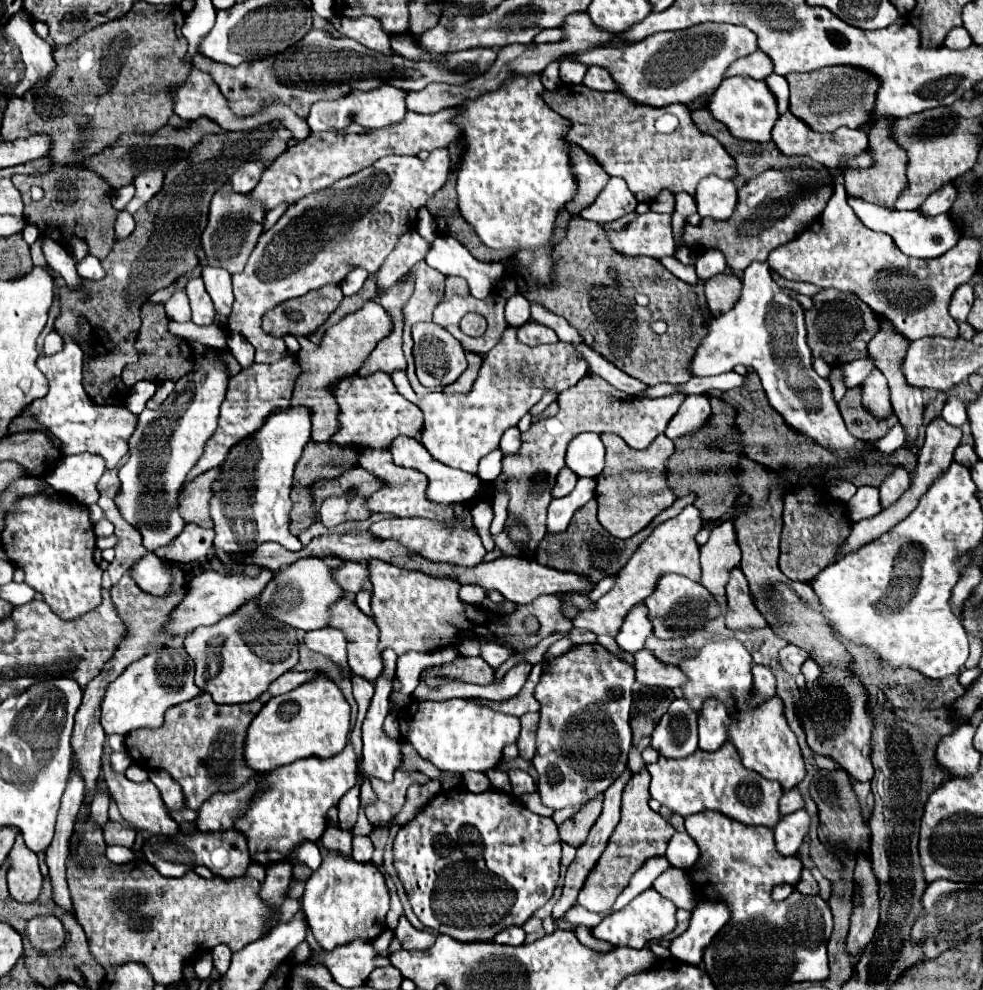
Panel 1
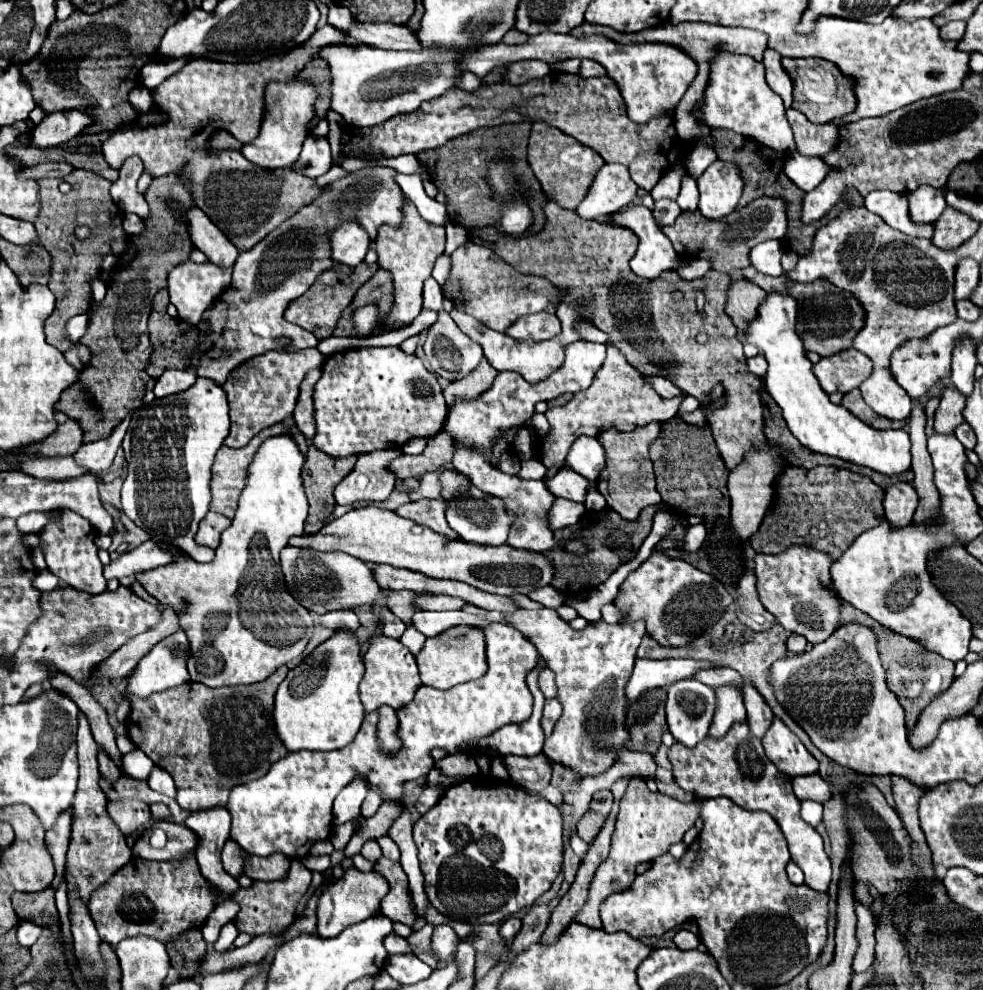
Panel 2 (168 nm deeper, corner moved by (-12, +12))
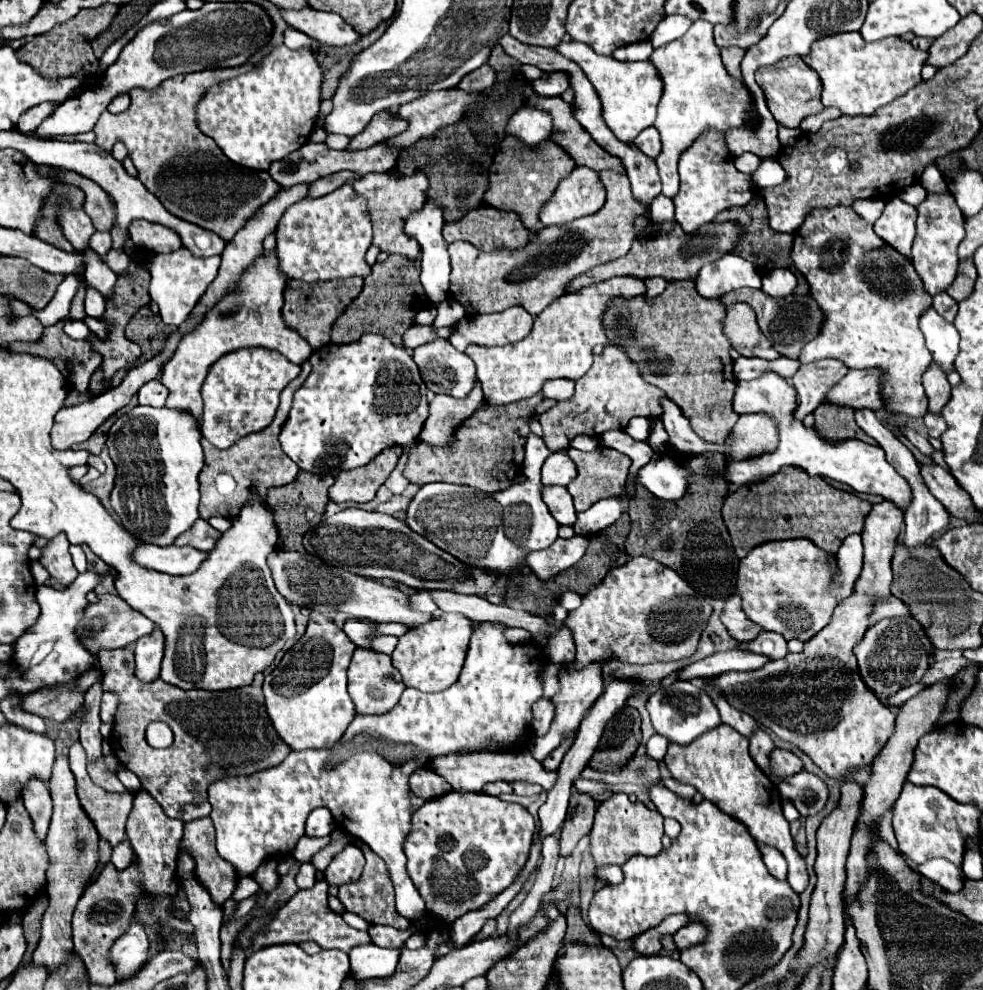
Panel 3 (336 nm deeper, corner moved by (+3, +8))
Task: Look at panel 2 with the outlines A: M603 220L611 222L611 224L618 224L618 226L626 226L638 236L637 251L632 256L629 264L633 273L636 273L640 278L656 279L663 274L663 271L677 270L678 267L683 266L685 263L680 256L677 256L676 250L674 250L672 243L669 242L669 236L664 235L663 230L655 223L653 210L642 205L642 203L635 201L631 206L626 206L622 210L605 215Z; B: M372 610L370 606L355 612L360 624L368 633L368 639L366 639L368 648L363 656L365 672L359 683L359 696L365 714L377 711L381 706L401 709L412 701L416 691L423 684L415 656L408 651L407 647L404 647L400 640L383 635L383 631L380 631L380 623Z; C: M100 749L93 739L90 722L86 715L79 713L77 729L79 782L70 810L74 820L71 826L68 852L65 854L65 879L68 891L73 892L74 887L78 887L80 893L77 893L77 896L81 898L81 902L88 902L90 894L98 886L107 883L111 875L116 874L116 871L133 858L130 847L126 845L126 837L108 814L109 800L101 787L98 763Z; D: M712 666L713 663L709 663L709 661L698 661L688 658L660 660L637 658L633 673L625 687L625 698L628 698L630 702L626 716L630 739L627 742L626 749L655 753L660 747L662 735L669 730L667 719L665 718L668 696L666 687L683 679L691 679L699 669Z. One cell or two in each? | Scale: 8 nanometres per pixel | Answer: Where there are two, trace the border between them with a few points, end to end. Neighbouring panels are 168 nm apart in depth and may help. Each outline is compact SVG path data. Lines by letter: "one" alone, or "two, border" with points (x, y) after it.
A: one
B: one
C: one
D: two, border (665, 687), (655, 686), (644, 690), (630, 703)

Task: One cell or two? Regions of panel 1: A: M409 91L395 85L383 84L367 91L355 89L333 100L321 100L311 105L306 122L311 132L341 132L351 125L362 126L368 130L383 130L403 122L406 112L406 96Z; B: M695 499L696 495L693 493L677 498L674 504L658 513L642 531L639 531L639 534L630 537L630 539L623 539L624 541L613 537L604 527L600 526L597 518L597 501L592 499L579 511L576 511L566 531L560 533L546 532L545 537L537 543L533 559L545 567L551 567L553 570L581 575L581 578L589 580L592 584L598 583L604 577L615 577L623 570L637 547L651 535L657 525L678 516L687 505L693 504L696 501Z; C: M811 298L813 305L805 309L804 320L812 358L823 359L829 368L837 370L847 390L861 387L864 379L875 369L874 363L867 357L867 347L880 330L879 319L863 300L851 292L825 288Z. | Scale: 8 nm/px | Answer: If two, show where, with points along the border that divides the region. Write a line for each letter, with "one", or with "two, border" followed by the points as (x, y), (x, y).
A: one
B: one
C: two, border (866, 357), (844, 362), (837, 370)

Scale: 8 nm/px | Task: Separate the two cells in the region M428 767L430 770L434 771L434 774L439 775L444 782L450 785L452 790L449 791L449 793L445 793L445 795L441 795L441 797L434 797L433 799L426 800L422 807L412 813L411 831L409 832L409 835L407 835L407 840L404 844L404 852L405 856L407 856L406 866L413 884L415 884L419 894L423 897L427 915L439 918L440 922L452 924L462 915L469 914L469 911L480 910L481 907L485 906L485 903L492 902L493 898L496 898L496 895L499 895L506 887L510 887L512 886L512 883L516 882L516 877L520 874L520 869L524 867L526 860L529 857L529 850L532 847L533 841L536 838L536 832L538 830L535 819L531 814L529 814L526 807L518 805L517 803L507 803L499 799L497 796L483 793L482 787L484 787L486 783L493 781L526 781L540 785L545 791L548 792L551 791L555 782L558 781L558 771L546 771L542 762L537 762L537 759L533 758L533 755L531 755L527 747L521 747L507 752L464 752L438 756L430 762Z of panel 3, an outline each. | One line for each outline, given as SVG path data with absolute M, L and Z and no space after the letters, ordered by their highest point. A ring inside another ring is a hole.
M527 747L507 752L464 752L438 756L428 767L450 785L452 791L460 793L482 793L482 787L493 781L526 781L540 785L548 792L558 781L558 771L546 771L542 762L537 762Z
M451 790L441 797L426 800L422 807L412 813L411 831L407 835L404 852L407 871L423 897L427 915L452 924L469 911L480 910L485 903L492 902L496 895L516 882L520 869L529 857L537 830L536 821L526 807L507 803L483 792L460 793Z

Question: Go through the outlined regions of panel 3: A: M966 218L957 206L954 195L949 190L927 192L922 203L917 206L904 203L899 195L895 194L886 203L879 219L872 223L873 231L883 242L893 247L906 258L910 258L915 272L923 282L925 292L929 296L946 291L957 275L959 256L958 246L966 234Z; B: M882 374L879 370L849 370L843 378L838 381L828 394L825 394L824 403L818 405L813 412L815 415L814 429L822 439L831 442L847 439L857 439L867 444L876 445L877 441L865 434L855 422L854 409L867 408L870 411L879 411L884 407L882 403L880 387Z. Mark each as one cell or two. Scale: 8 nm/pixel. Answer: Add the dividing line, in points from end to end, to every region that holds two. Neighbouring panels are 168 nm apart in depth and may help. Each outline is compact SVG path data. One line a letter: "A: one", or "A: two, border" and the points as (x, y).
A: two, border (916, 206), (915, 235), (911, 244), (911, 258)
B: two, border (824, 403), (829, 402), (848, 406), (853, 410)

